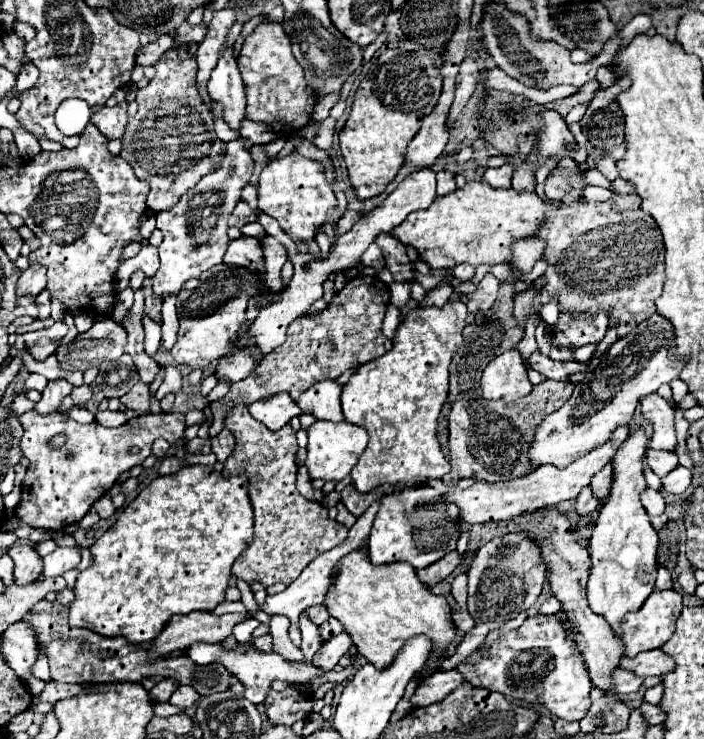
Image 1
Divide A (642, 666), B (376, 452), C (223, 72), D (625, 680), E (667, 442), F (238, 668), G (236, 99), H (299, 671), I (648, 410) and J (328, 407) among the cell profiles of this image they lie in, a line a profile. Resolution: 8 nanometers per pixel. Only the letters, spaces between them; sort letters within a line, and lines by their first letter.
A
B
C G
D
E I
F H
J

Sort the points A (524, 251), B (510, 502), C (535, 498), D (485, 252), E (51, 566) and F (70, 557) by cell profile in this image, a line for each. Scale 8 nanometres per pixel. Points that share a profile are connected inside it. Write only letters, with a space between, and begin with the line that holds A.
A
B C
D
E F

